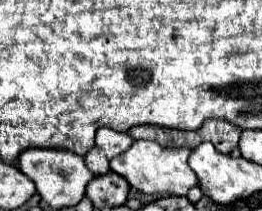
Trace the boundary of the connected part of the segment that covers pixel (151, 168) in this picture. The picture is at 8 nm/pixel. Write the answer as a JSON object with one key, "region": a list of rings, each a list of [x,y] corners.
{"region":[[[135,141],[125,153],[111,159],[111,171],[119,173],[129,181],[133,189],[145,195],[187,195],[191,187],[197,185],[197,177],[187,165],[191,149],[169,149],[155,141]]]}

